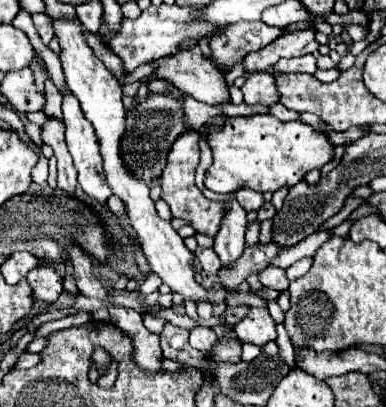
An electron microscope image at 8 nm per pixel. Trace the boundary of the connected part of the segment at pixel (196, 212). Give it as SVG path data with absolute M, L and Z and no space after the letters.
M185 132L181 134L175 142L173 148L169 150L165 172L161 172L161 198L169 204L171 214L175 218L185 220L189 226L195 228L195 232L205 234L205 236L215 236L221 224L221 214L223 214L223 204L207 200L201 190L195 186L195 170L199 166L199 132Z

